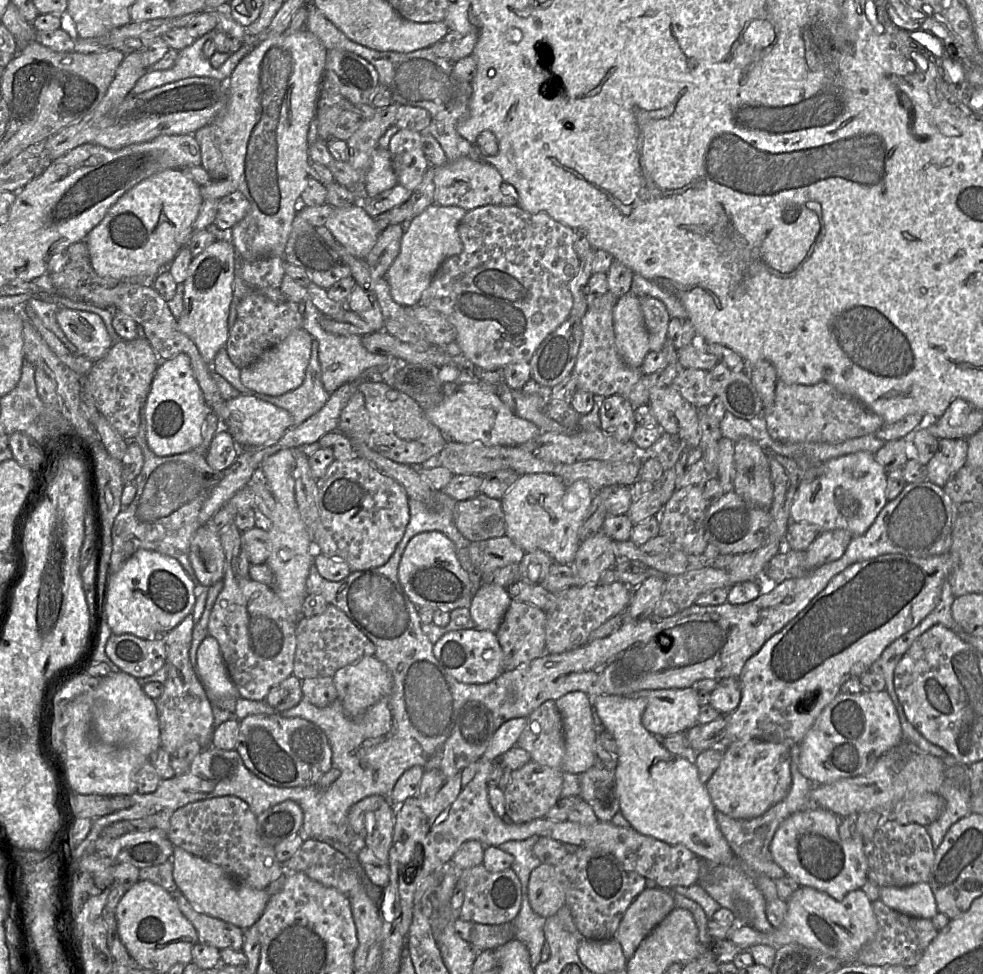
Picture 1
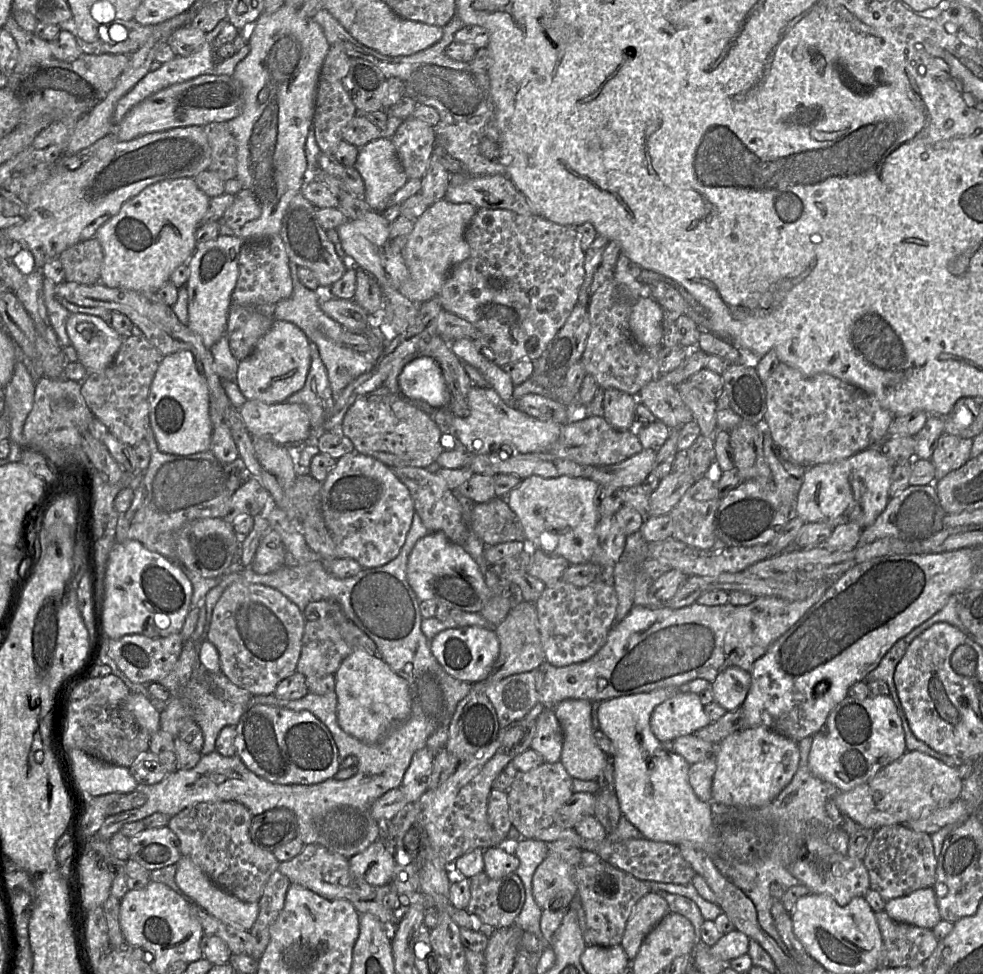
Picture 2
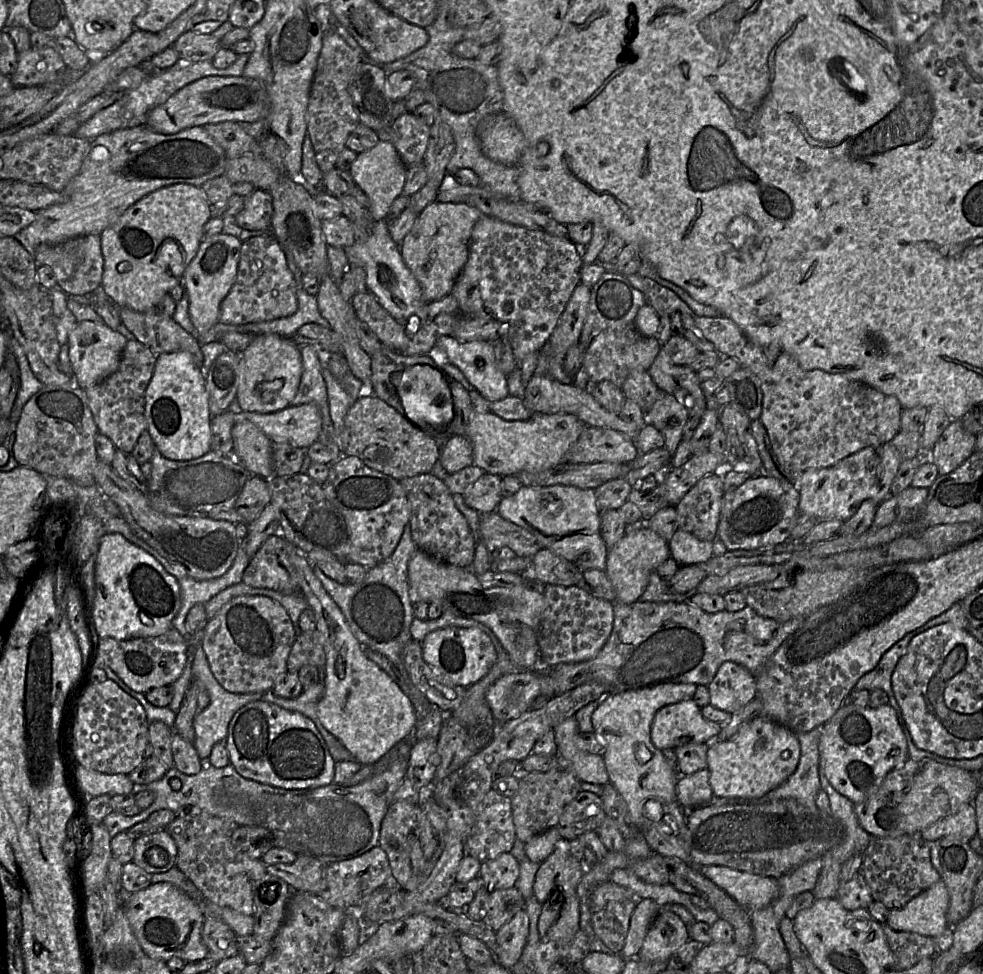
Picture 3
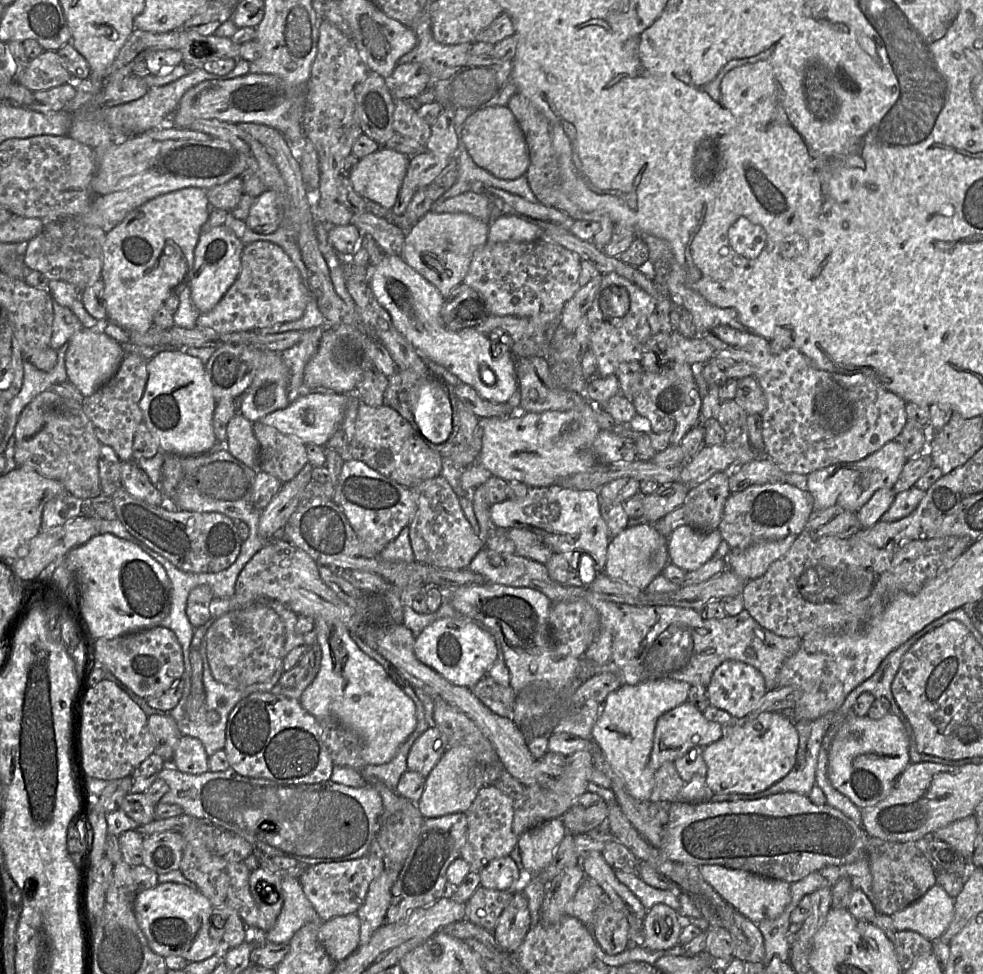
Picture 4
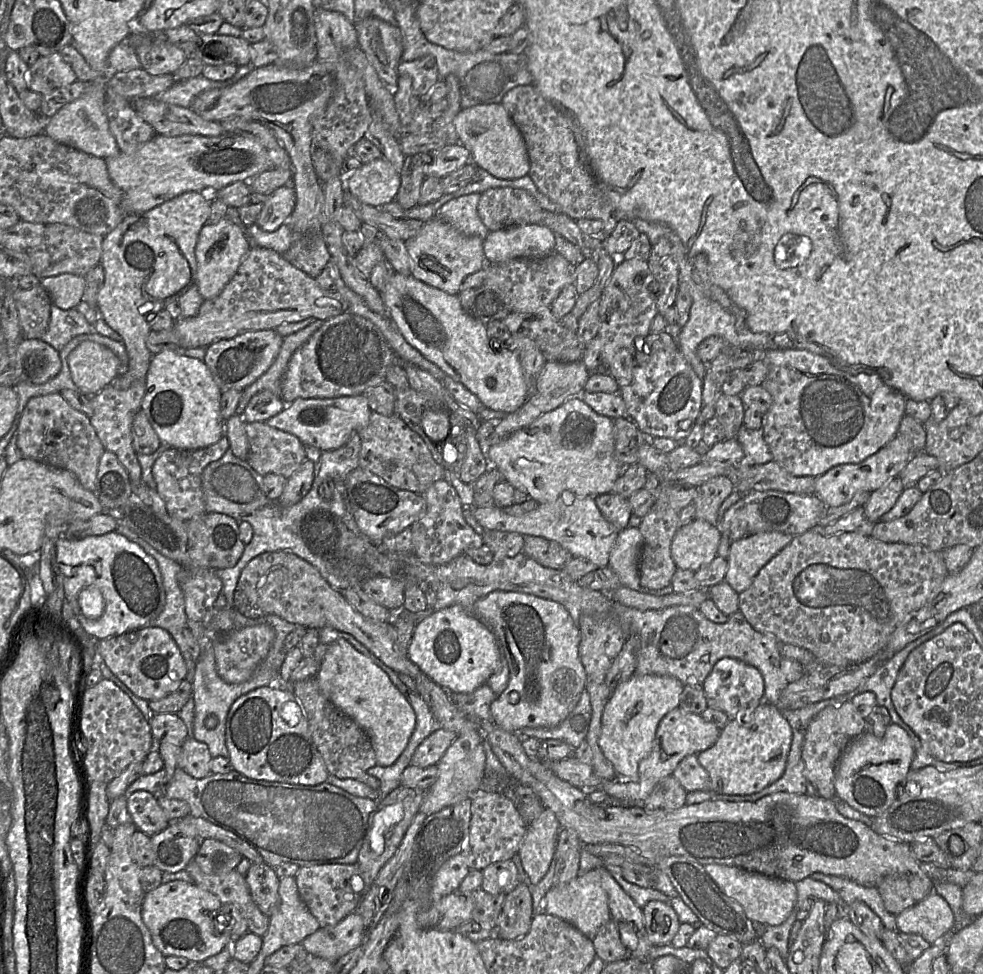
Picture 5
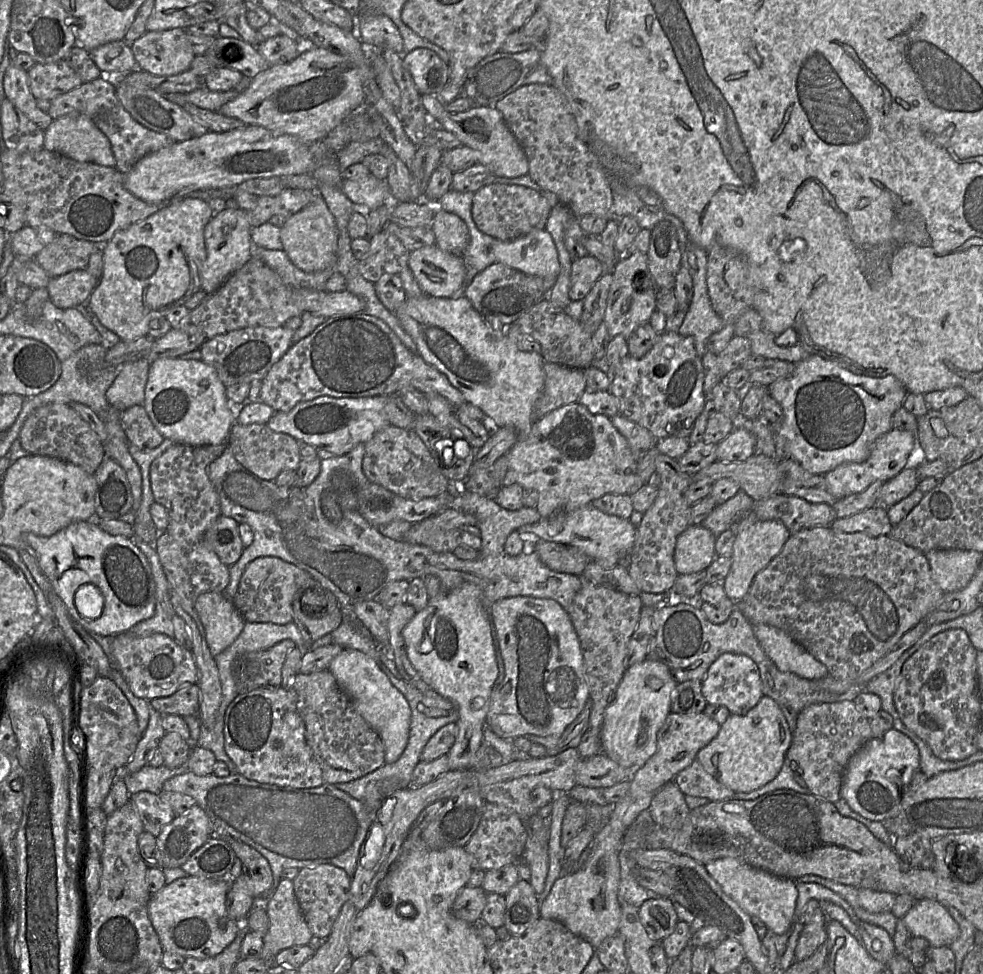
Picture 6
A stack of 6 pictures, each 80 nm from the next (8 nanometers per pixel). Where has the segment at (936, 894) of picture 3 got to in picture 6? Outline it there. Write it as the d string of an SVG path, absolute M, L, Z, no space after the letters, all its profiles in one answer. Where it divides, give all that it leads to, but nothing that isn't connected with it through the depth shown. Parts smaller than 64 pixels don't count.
M930 899L917 901L902 917L915 937L925 938L930 947L950 946L959 936L959 926L949 910Z

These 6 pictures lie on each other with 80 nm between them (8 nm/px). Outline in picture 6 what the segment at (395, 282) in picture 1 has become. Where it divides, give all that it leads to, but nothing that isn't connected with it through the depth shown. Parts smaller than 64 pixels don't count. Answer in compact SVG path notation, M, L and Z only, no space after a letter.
M436 244L412 251L408 266L427 295L451 297L465 283L463 256L443 251Z

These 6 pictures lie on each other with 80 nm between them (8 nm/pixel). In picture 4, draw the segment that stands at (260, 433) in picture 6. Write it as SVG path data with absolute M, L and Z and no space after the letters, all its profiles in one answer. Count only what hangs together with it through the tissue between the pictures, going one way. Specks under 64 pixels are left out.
M261 422L253 423L259 444L258 471L267 472L282 483L292 480L307 464L305 444Z

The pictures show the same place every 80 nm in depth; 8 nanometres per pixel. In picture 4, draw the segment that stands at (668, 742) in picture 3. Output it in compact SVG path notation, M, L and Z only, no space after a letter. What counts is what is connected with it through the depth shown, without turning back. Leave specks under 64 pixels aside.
M685 701L658 718L648 767L656 772L665 762L674 762L696 746L705 748L717 742L723 733L723 725L709 721L694 705Z

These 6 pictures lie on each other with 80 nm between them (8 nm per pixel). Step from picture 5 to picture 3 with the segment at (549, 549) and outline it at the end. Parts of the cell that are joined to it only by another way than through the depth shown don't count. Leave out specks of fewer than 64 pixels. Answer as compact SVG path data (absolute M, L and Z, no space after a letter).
M497 511L480 514L480 535L487 550L508 547L516 556L532 558L541 550L536 538L526 529L502 518Z

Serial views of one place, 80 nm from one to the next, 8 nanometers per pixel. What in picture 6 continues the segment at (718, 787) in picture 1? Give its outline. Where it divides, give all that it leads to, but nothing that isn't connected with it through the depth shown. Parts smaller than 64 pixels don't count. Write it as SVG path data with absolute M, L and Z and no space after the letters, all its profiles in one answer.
M763 695L758 704L746 714L730 715L721 725L717 736L698 752L697 760L710 775L733 792L751 792L778 775L791 741L792 732L779 705L772 698Z

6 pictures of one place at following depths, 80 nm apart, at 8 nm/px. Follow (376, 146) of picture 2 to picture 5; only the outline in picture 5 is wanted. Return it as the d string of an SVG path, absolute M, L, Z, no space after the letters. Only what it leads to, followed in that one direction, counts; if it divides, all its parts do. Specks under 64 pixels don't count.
M384 157L362 164L350 178L345 179L350 194L376 208L396 200L400 184L400 173Z

